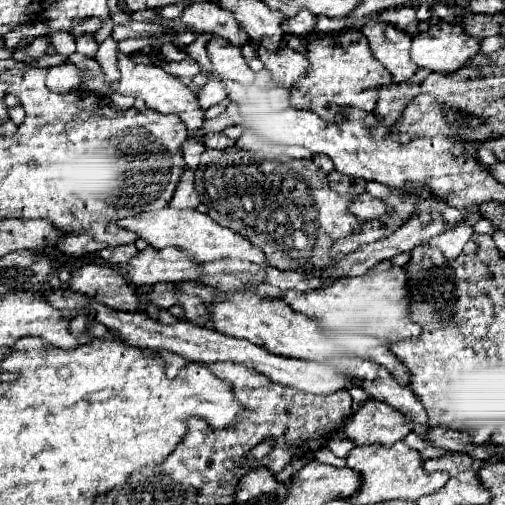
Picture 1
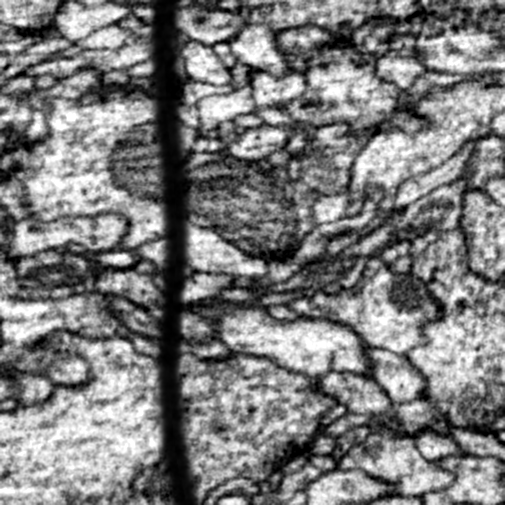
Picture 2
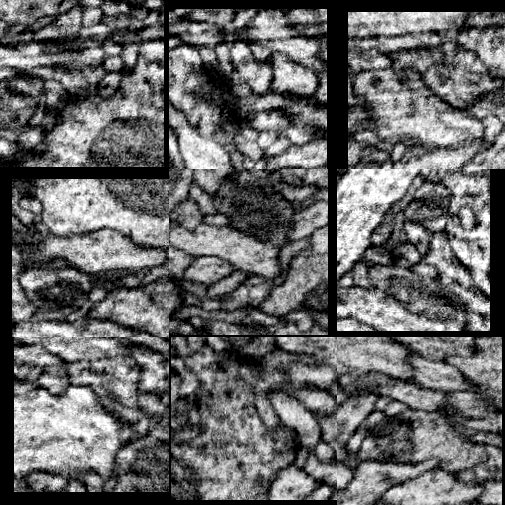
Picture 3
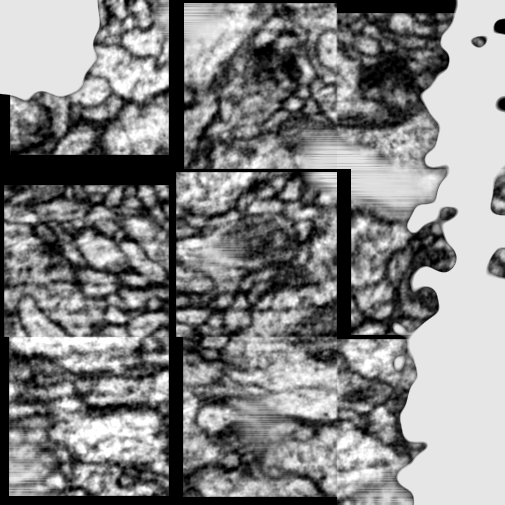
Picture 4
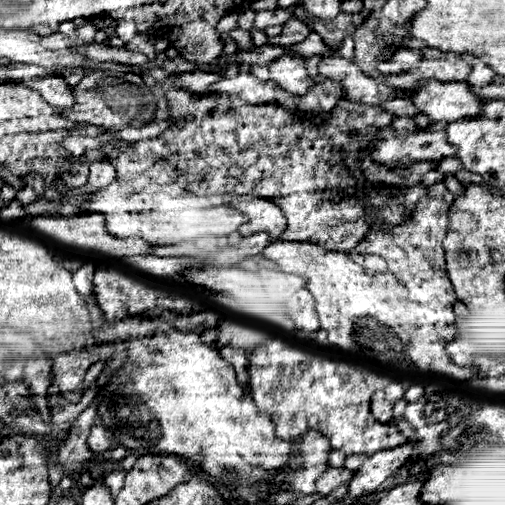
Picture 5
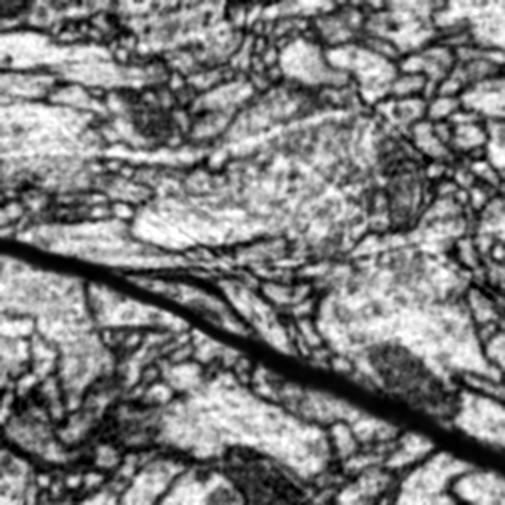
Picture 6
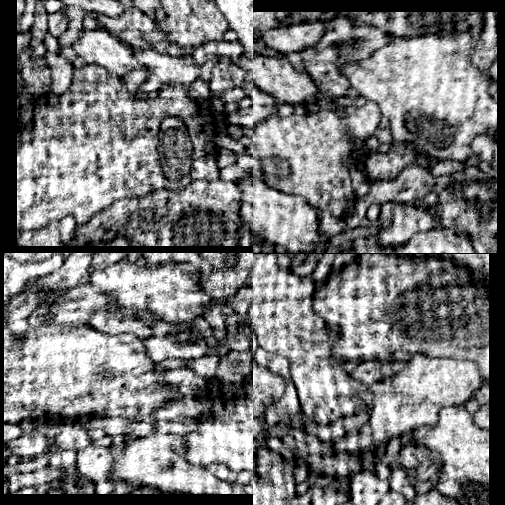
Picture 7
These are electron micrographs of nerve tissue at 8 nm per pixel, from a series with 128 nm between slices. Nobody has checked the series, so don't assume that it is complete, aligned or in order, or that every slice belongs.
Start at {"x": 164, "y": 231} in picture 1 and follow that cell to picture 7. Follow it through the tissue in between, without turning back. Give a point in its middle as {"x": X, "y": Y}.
{"x": 437, "y": 101}

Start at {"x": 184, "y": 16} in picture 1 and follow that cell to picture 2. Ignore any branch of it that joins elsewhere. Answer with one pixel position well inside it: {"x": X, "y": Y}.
{"x": 207, "y": 27}

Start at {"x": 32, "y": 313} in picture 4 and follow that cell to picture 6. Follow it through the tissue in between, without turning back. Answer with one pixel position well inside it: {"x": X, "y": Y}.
{"x": 271, "y": 248}

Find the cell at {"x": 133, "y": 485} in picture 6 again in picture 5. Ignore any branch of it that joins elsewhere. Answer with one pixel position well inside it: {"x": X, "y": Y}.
{"x": 153, "y": 477}

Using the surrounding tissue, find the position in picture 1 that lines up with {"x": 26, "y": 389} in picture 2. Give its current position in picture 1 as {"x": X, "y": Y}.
{"x": 3, "y": 391}

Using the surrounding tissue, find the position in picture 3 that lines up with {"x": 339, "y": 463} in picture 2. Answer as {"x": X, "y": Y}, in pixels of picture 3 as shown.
{"x": 342, "y": 457}

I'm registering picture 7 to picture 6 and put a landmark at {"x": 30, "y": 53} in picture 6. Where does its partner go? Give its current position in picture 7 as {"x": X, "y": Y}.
{"x": 26, "y": 276}

